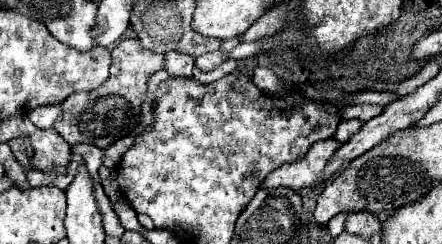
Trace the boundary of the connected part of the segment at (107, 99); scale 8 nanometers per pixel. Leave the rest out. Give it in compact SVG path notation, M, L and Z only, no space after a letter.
M138 38L122 40L112 50L112 64L110 64L110 78L100 84L96 90L88 92L74 92L62 104L62 114L56 120L56 132L64 136L66 142L86 142L98 148L108 148L118 138L124 138L134 132L140 124L140 110L142 100L148 90L148 78L164 68L164 56L152 50L142 48Z

